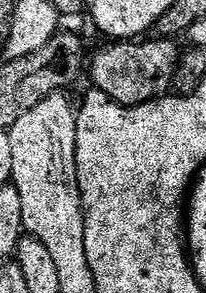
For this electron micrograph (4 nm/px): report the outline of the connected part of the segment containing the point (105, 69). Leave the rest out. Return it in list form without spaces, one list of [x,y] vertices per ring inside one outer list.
[[[117,39],[112,43],[105,43],[97,54],[90,56],[87,61],[87,77],[90,77],[92,88],[101,90],[115,103],[120,105],[145,105],[148,101],[155,101],[158,97],[166,96],[173,88],[173,76],[176,73],[179,48],[173,39]]]

